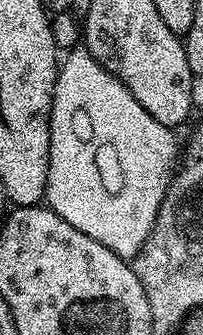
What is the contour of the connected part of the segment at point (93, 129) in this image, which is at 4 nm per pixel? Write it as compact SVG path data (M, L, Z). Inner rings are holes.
M84 46L72 49L66 56L69 57L66 60L64 57L60 61L57 70L57 81L53 87L53 109L49 111L49 169L44 199L48 207L52 208L55 214L59 214L59 218L71 222L75 230L83 230L83 234L95 238L95 242L107 246L117 256L132 258L141 251L145 239L149 237L149 232L153 229L153 223L157 221L161 203L164 202L165 192L169 188L169 181L173 179L175 169L179 164L179 144L177 148L177 140L173 137L174 129L163 126L158 120L151 118L151 114L147 114L147 110L139 106L135 94L131 94L131 90L127 90L123 82L119 82L119 78L115 78L102 64L95 62L95 58Z

